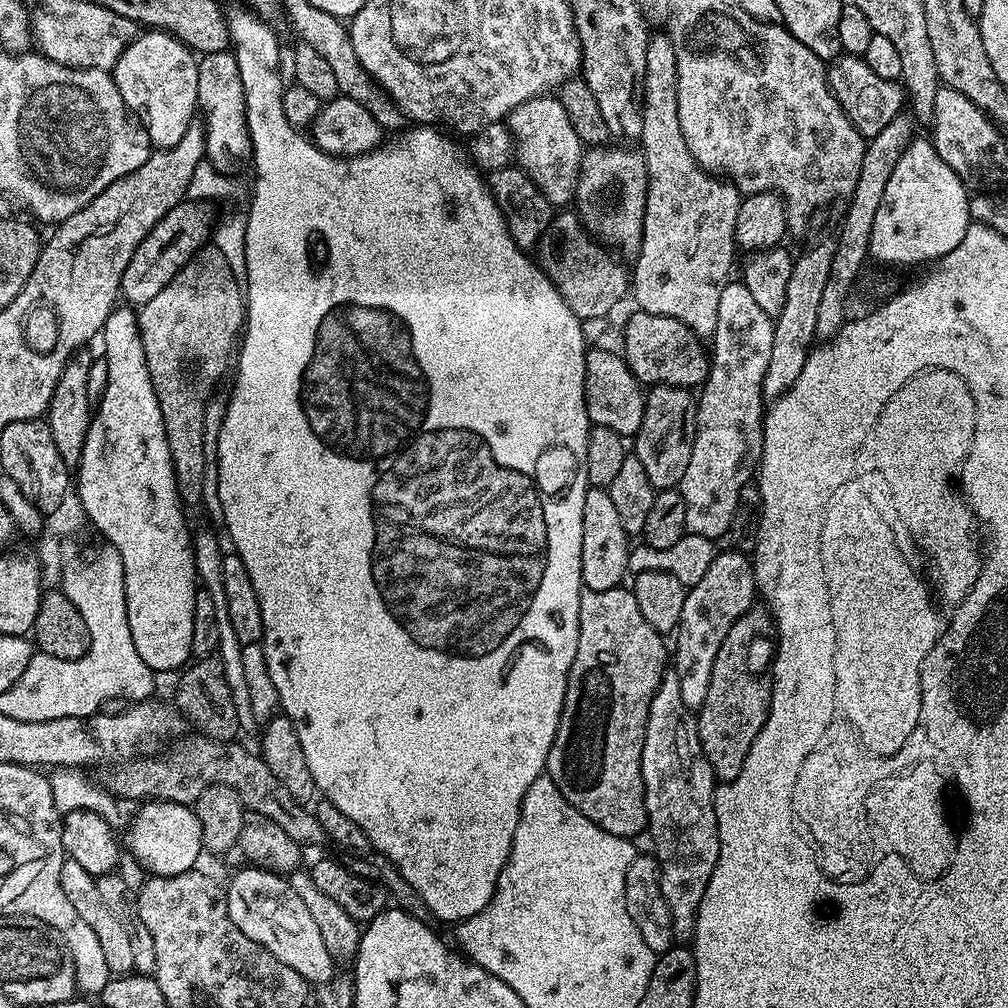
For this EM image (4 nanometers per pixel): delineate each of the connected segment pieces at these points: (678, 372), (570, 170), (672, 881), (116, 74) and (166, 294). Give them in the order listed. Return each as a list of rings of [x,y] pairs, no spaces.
[[[639,310],[633,313],[624,328],[622,355],[628,363],[628,369],[641,385],[673,384],[689,390],[703,385],[710,367],[710,352],[705,341],[696,336],[694,330],[690,330],[690,326],[678,322],[678,318],[646,314]]]
[[[552,94],[530,98],[508,113],[506,123],[512,132],[515,163],[527,172],[549,204],[571,205],[576,195],[576,180],[580,176],[586,145],[574,132],[559,98]]]
[[[674,670],[665,671],[660,679],[658,690],[650,702],[648,725],[642,746],[642,778],[644,779],[644,797],[648,811],[647,835],[652,835],[656,843],[654,855],[660,863],[660,881],[662,894],[666,898],[666,906],[672,919],[672,934],[677,941],[691,941],[696,931],[696,915],[702,902],[702,894],[706,894],[706,886],[710,882],[710,874],[718,862],[720,839],[718,838],[718,822],[714,810],[712,793],[718,784],[712,775],[712,767],[702,750],[702,742],[698,738],[698,726],[693,709],[682,702],[682,690],[678,687],[678,674]]]
[[[144,30],[126,46],[111,74],[124,105],[148,129],[153,149],[178,146],[186,138],[186,130],[194,122],[192,115],[198,112],[198,60],[192,49],[168,31]]]
[[[205,246],[193,256],[192,260],[186,266],[182,266],[178,270],[178,274],[174,274],[174,278],[166,286],[162,286],[162,290],[158,290],[158,294],[154,294],[154,298],[150,298],[150,302],[139,305],[138,315],[136,317],[136,325],[140,331],[142,338],[142,350],[146,352],[146,366],[150,370],[150,382],[154,386],[154,394],[158,394],[158,406],[162,410],[162,422],[166,426],[166,438],[170,446],[170,458],[172,465],[176,471],[176,486],[180,492],[181,501],[200,500],[204,494],[202,486],[202,434],[204,433],[204,405],[213,399],[216,383],[224,376],[224,371],[228,368],[228,359],[233,359],[234,349],[237,347],[238,341],[242,336],[242,329],[246,324],[246,292],[242,287],[241,281],[237,280],[236,275],[230,270],[230,266],[226,266],[226,258],[222,258],[220,251],[215,246]]]

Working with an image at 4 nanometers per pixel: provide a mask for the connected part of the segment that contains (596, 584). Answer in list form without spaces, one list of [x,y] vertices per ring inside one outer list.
[[[589,487],[586,502],[582,502],[582,574],[584,588],[597,592],[621,587],[628,572],[630,537],[622,526],[622,517],[606,488]]]

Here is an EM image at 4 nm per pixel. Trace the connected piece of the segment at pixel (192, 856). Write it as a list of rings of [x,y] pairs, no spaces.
[[[148,800],[147,802],[141,803],[139,805],[140,808],[134,815],[131,817],[130,823],[126,828],[126,834],[128,834],[128,844],[126,840],[126,848],[132,851],[132,856],[137,860],[138,863],[141,864],[144,868],[149,868],[147,871],[151,873],[153,876],[177,876],[178,874],[182,874],[183,872],[193,871],[197,867],[196,859],[199,858],[200,852],[203,853],[205,851],[204,839],[202,838],[202,826],[198,822],[198,818],[196,817],[195,811],[189,805],[186,804],[175,804],[174,802],[170,802],[169,800]]]

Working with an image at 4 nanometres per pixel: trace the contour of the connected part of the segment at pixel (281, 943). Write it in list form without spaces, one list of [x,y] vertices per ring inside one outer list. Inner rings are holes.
[[[244,866],[227,883],[226,891],[231,921],[251,941],[269,950],[278,962],[298,971],[311,985],[323,986],[335,979],[336,964],[326,950],[320,929],[287,877],[255,866]]]

